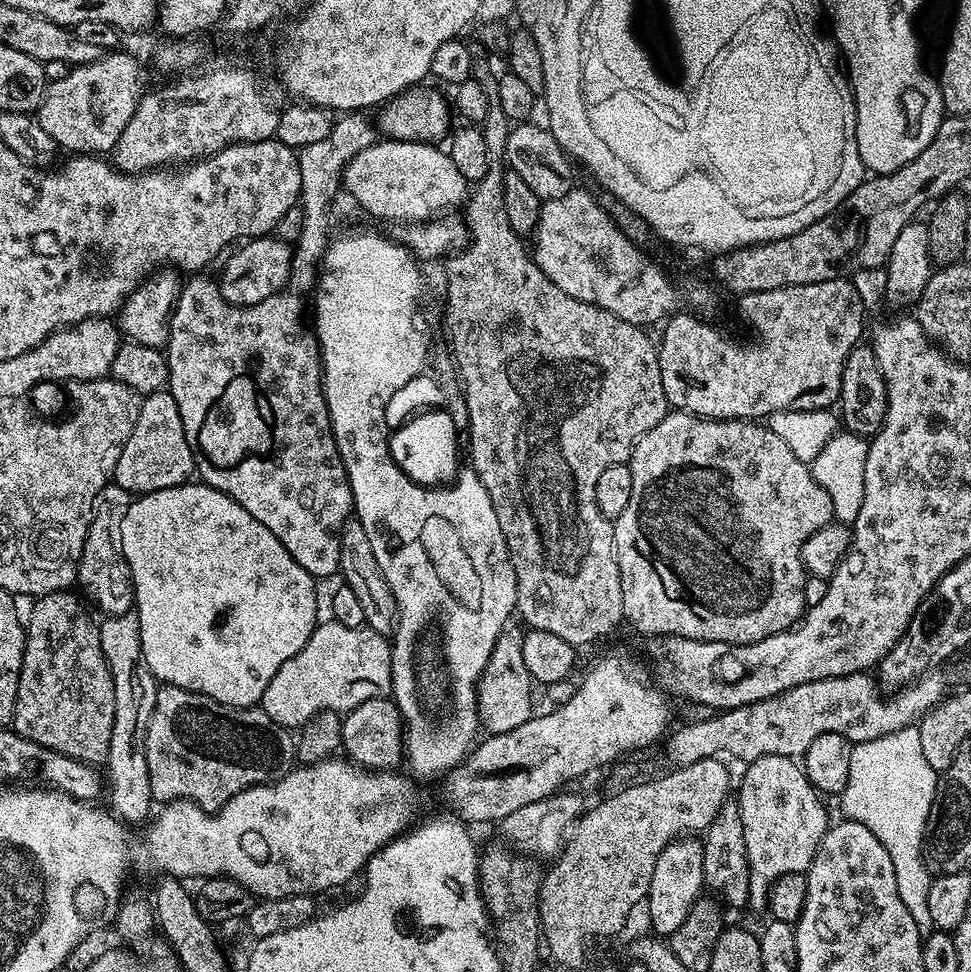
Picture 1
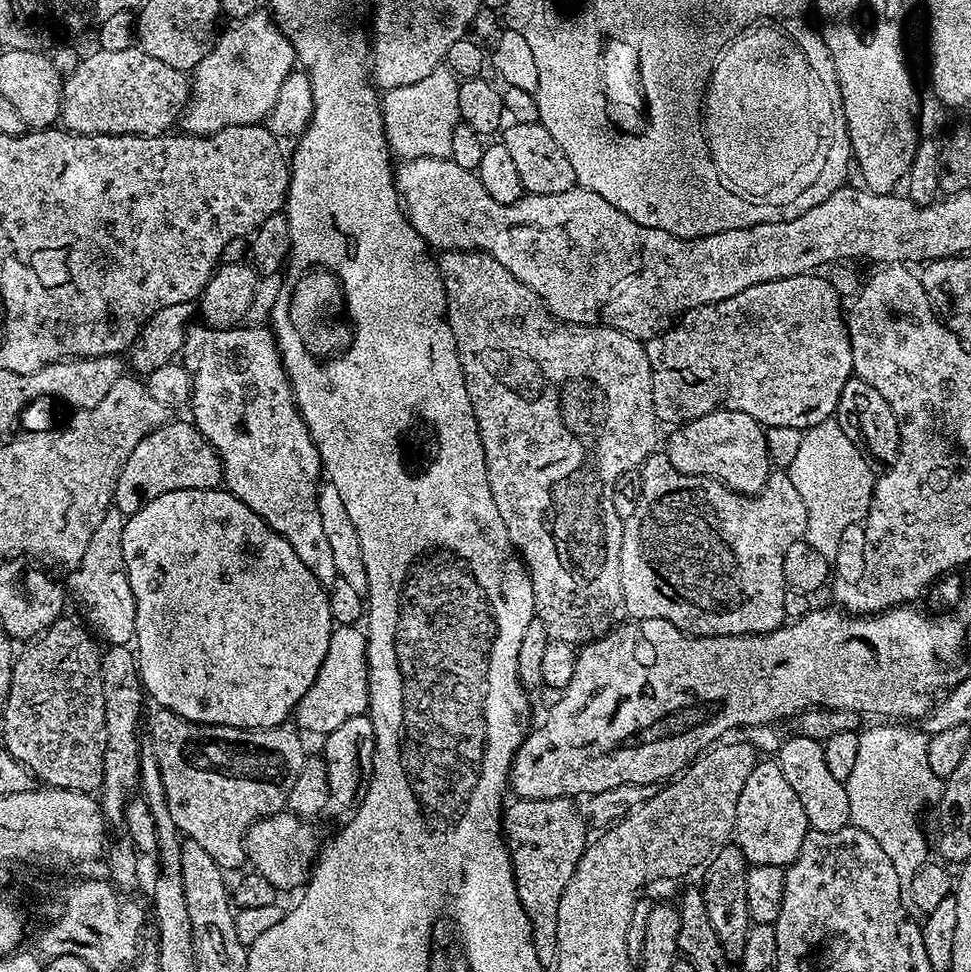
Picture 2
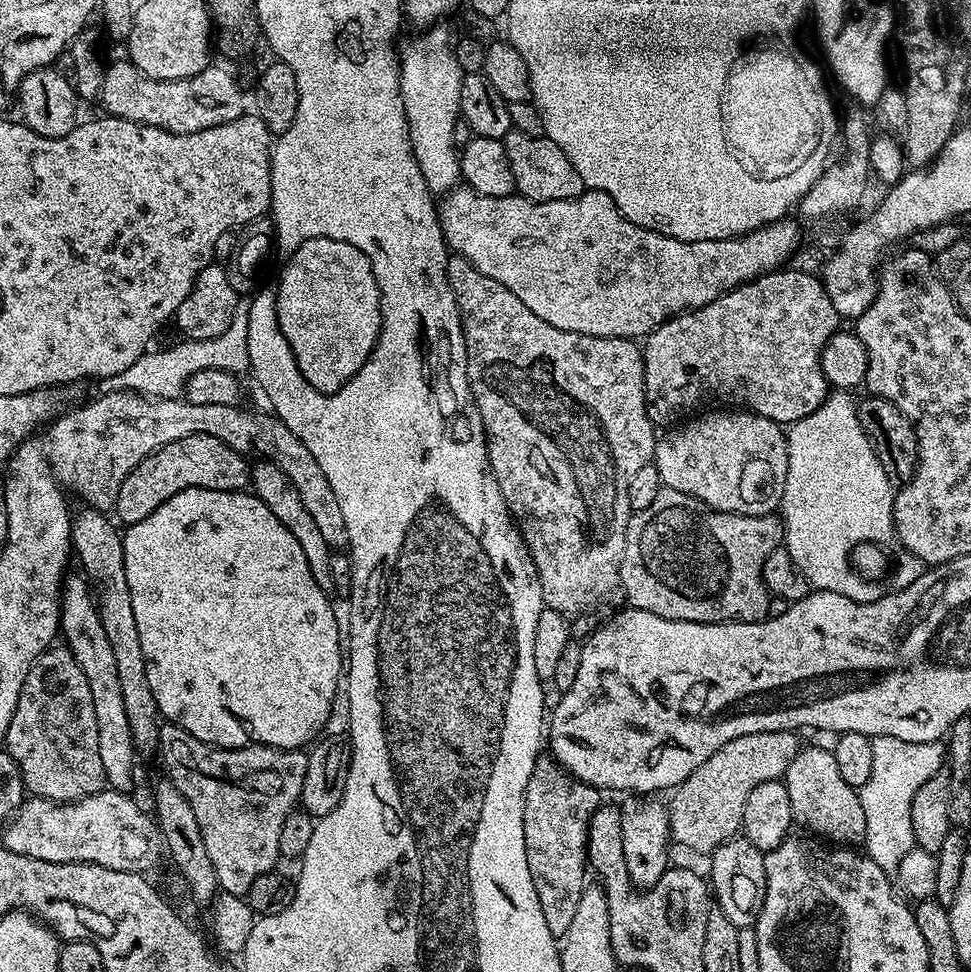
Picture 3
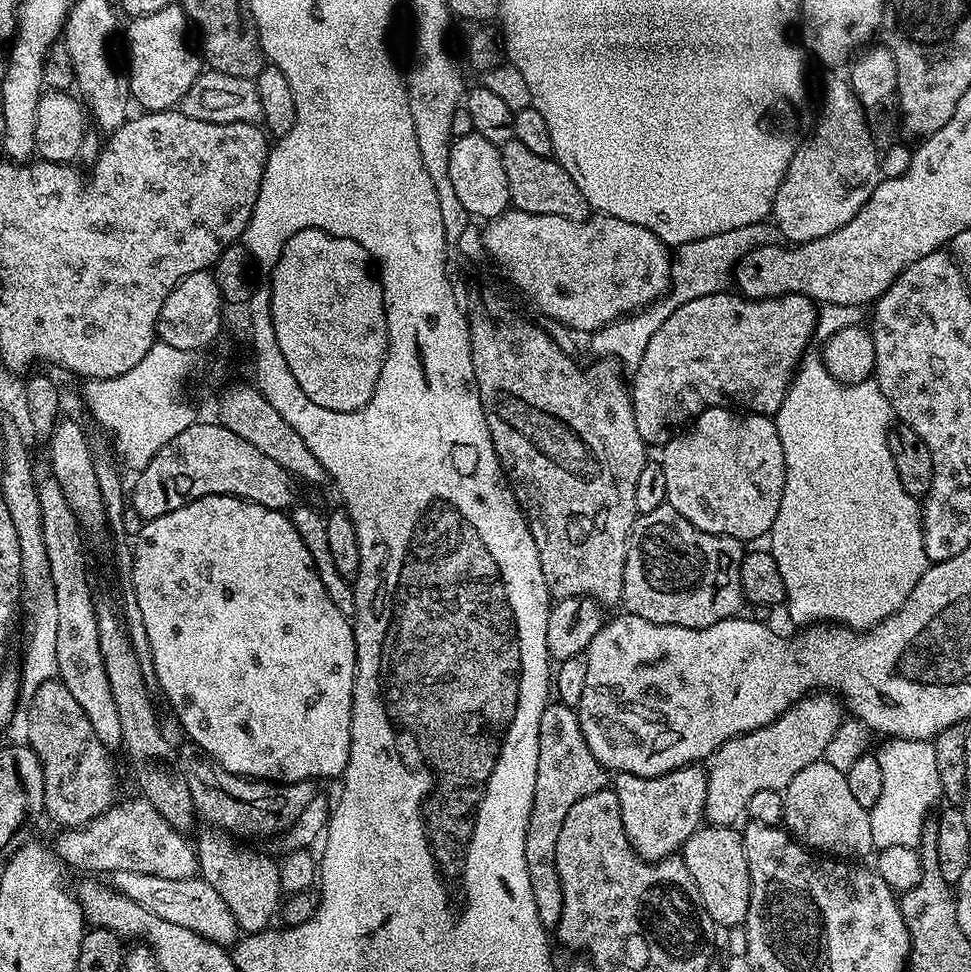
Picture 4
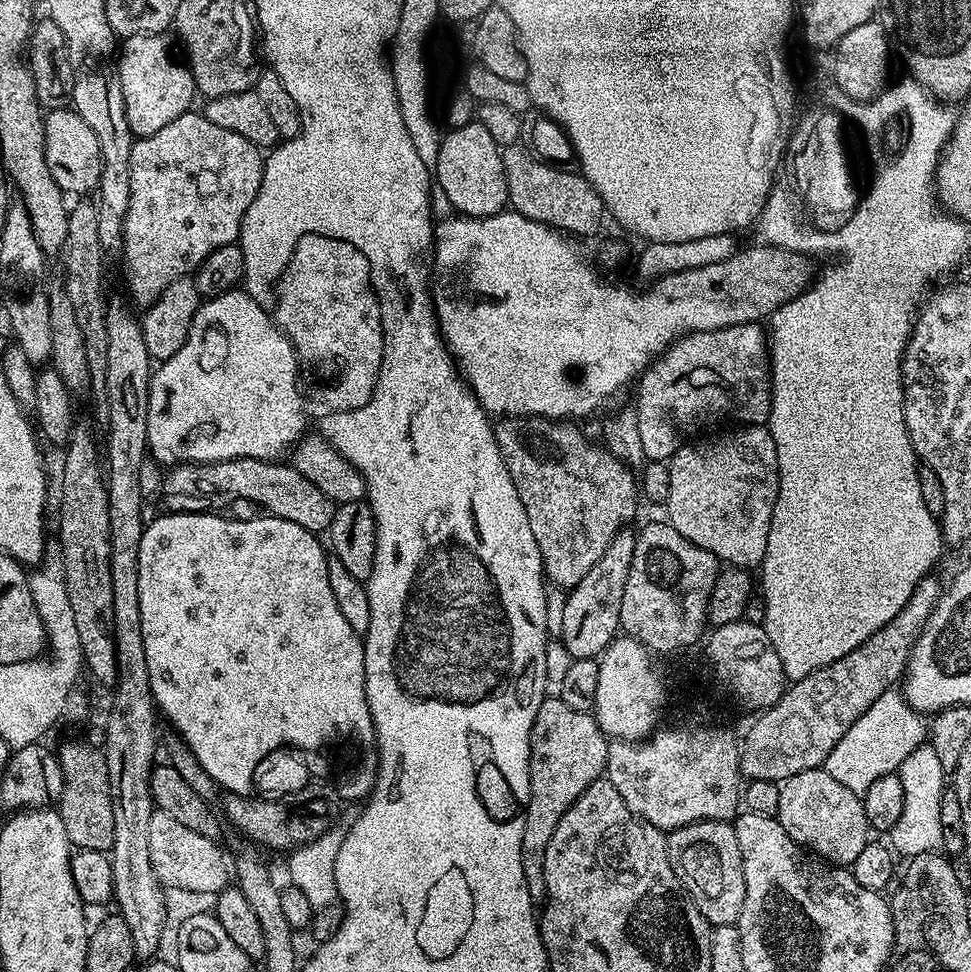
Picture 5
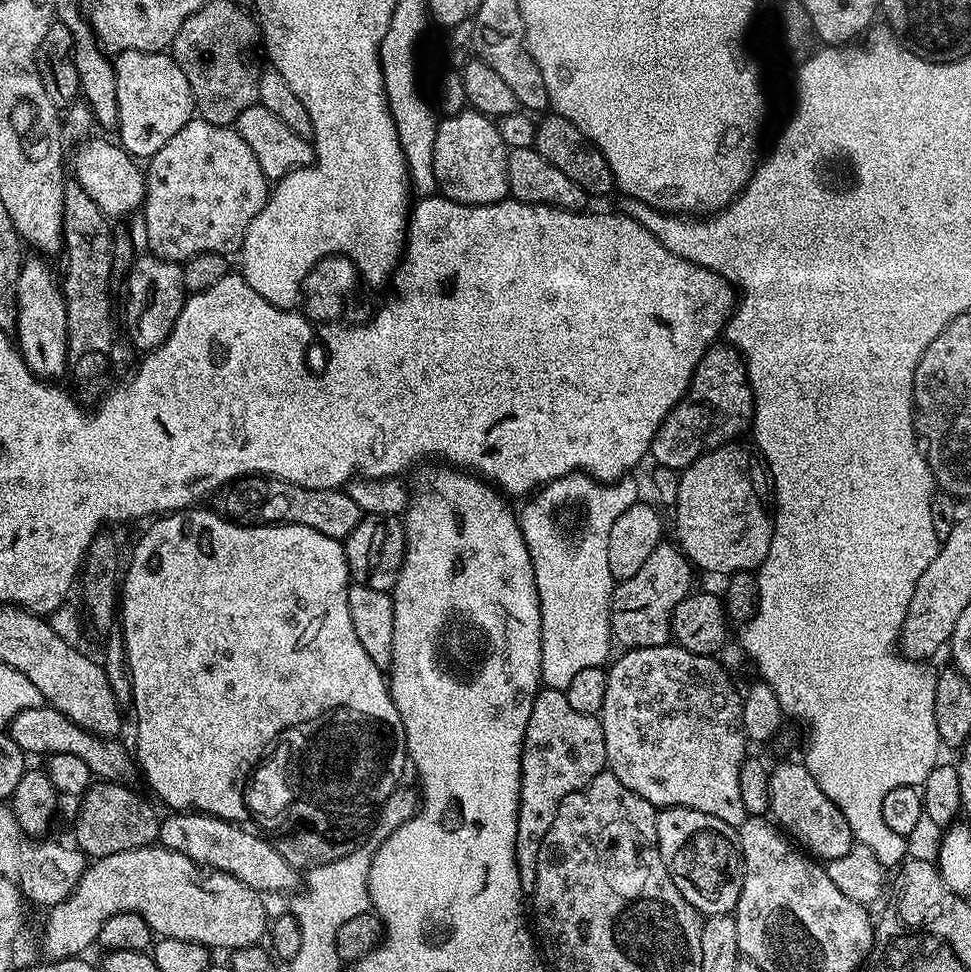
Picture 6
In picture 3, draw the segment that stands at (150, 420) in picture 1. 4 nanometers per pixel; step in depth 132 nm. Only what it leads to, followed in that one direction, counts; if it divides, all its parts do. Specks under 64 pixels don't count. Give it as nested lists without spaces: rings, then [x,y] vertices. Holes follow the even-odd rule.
[[[206,434],[178,438],[151,452],[145,460],[138,462],[134,470],[130,470],[126,482],[122,482],[122,490],[118,490],[115,519],[124,526],[142,522],[142,518],[146,518],[146,514],[154,514],[166,498],[174,498],[174,494],[191,488],[245,491],[250,484],[250,464],[244,460],[247,460],[245,453],[226,446],[226,442],[218,442],[218,438],[210,438]]]

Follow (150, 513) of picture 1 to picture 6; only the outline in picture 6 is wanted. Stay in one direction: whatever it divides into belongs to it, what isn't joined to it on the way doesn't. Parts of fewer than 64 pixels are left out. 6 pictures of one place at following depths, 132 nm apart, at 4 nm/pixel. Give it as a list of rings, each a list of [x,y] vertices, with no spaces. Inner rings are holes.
[[[181,510],[171,514],[165,514],[152,524],[144,532],[144,537],[136,544],[132,552],[132,561],[127,561],[126,571],[122,576],[122,591],[118,596],[118,620],[122,625],[124,634],[124,649],[128,655],[128,669],[132,675],[132,703],[131,711],[136,711],[136,748],[134,747],[134,759],[142,773],[142,780],[148,783],[148,788],[168,807],[168,810],[191,810],[206,816],[217,816],[219,820],[239,821],[239,816],[248,816],[247,802],[238,802],[238,782],[244,780],[246,766],[252,764],[252,759],[260,753],[262,742],[270,739],[271,732],[280,732],[284,724],[290,724],[292,720],[300,720],[304,716],[316,716],[322,714],[322,709],[339,706],[340,700],[348,700],[344,686],[366,686],[370,682],[383,682],[385,673],[374,662],[370,662],[370,654],[362,650],[362,642],[358,642],[358,634],[354,634],[354,622],[350,622],[350,602],[348,601],[348,586],[350,577],[348,574],[348,563],[344,553],[343,543],[326,534],[318,534],[318,530],[310,530],[310,526],[301,524],[257,524],[233,522],[223,515],[215,516],[212,512],[196,512],[197,510]]]

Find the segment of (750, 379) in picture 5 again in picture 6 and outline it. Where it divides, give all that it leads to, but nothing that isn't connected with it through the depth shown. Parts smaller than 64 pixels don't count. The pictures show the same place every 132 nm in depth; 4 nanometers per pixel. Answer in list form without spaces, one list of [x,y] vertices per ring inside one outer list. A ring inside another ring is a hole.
[[[713,346],[698,362],[686,394],[674,407],[672,413],[660,423],[656,437],[652,439],[651,459],[657,465],[677,470],[689,468],[699,456],[726,443],[735,441],[739,432],[747,433],[752,423],[752,386],[748,383],[748,373],[743,359],[731,347]]]

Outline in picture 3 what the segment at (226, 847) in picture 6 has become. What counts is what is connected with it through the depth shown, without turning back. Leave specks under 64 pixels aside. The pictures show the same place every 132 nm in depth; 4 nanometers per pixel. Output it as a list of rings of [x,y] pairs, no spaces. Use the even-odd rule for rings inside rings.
[[[105,790],[81,800],[73,800],[70,804],[57,804],[55,800],[39,798],[25,799],[3,829],[3,847],[14,850],[14,854],[26,854],[26,858],[42,858],[46,862],[97,864],[110,870],[147,873],[147,868],[154,867],[160,856],[162,860],[160,829],[156,827],[155,819],[149,813],[147,816],[132,798],[123,792]]]

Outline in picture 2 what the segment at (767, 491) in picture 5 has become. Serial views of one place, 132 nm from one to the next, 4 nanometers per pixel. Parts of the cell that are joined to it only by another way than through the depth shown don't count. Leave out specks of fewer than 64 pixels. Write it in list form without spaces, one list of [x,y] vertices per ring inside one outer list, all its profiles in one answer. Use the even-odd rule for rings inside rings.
[[[718,408],[710,414],[702,414],[702,418],[694,418],[671,429],[672,437],[668,440],[666,455],[675,468],[682,470],[687,476],[712,476],[720,480],[726,487],[745,496],[754,496],[768,485],[768,477],[774,471],[771,454],[766,444],[767,431],[750,414],[742,414],[738,410]]]

